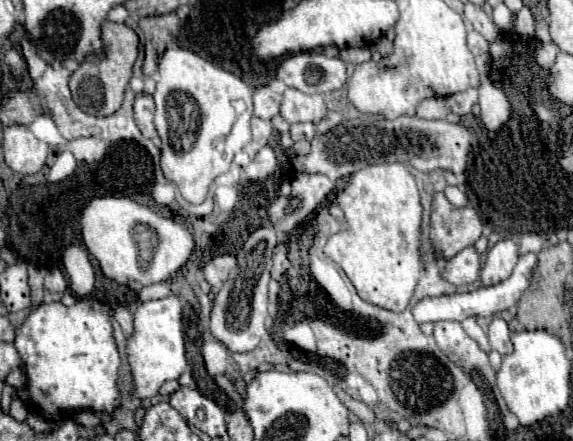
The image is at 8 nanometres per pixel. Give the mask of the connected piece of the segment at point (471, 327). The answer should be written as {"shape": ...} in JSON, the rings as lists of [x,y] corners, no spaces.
{"shape":[[[466,318],[464,322],[462,322],[462,326],[464,326],[464,330],[480,344],[480,348],[482,350],[486,350],[486,352],[490,352],[490,346],[488,346],[488,338],[486,338],[486,334],[484,334],[484,330],[476,324],[476,320],[474,318]]]}

